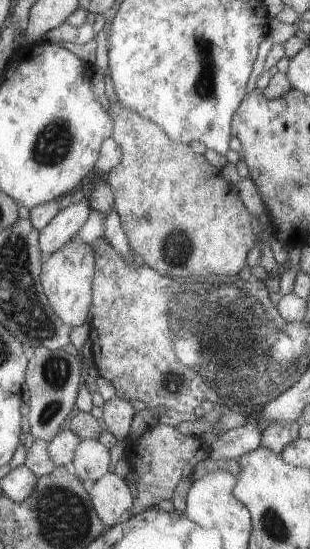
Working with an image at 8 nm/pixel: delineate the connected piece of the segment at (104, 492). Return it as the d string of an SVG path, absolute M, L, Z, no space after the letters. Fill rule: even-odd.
M114 471L93 482L89 491L94 512L97 512L102 524L106 524L108 528L118 523L122 512L126 512L133 504L130 488Z

